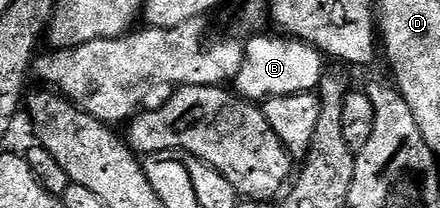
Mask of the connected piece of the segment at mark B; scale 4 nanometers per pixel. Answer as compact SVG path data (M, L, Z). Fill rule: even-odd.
M276 33L260 34L253 34L245 42L242 69L238 69L234 80L235 94L249 101L263 101L279 95L297 95L303 91L315 92L319 88L320 80L326 74L326 68L324 68L325 60L316 48L311 47L309 43L303 43L301 39L281 37Z

